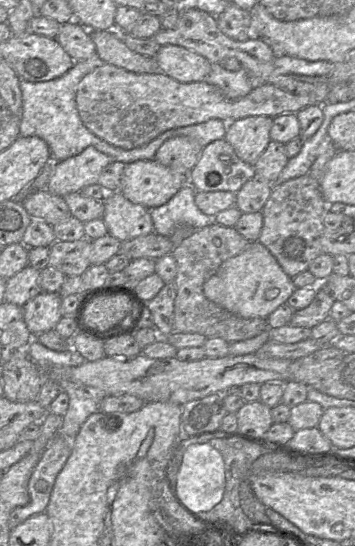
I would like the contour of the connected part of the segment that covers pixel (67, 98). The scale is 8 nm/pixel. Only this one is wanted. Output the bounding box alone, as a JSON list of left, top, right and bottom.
[20,55,227,163]

